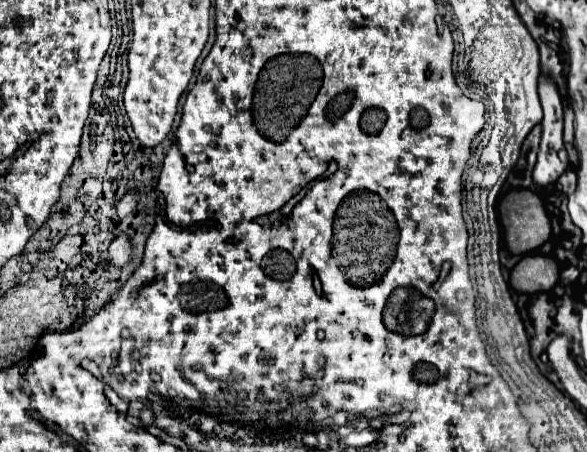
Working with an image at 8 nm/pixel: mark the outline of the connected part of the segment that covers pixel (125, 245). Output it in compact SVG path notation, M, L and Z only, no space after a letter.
M121 233L109 245L109 263L113 267L125 267L131 261L131 237Z

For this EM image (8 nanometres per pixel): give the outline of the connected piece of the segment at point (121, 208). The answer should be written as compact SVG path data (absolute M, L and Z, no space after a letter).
M127 193L116 204L116 211L120 218L129 215L137 207L137 195L135 193Z

